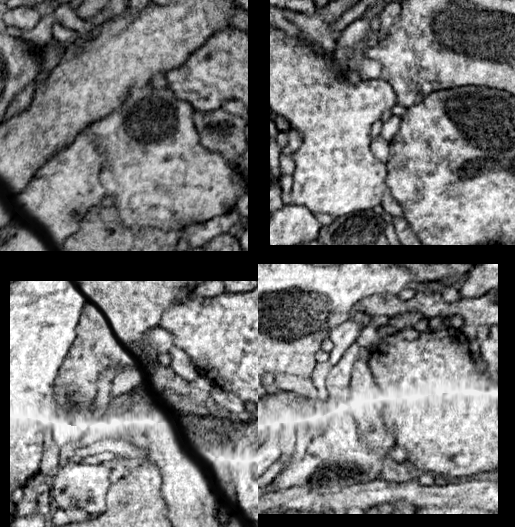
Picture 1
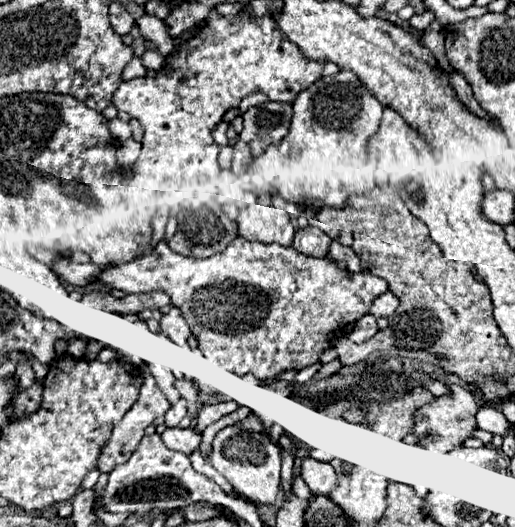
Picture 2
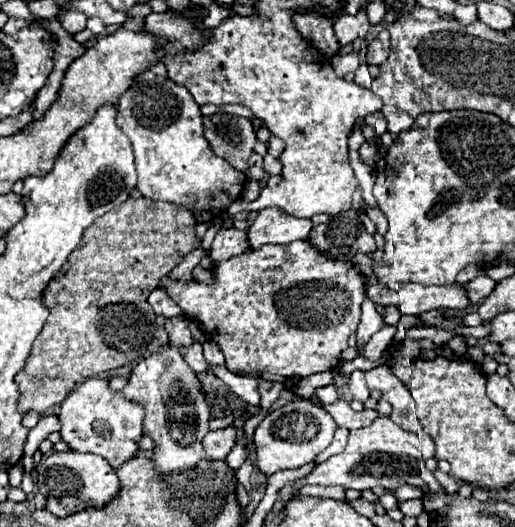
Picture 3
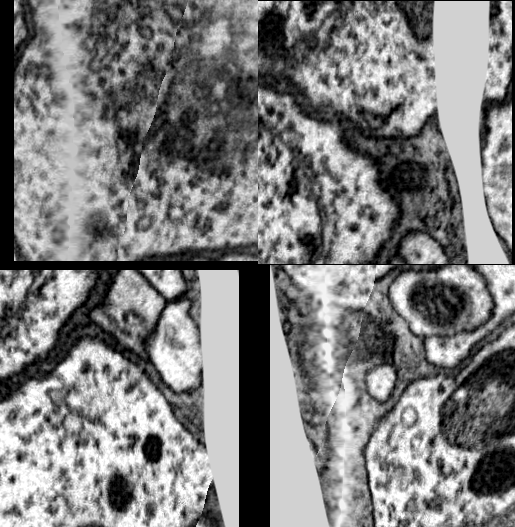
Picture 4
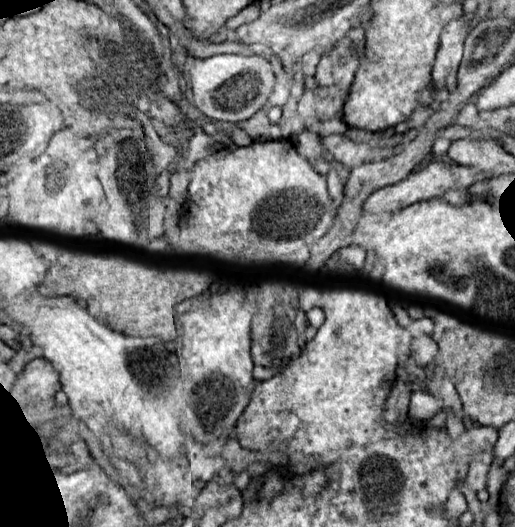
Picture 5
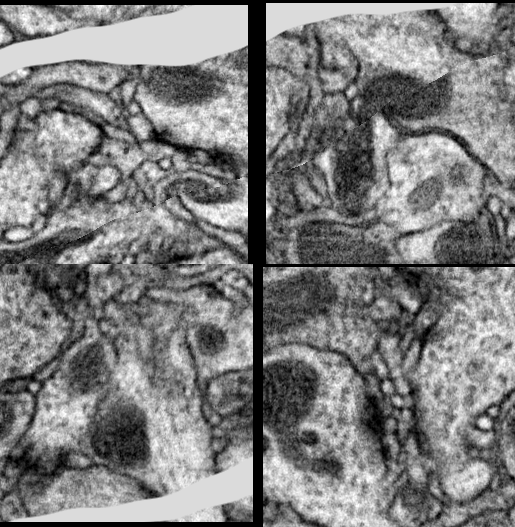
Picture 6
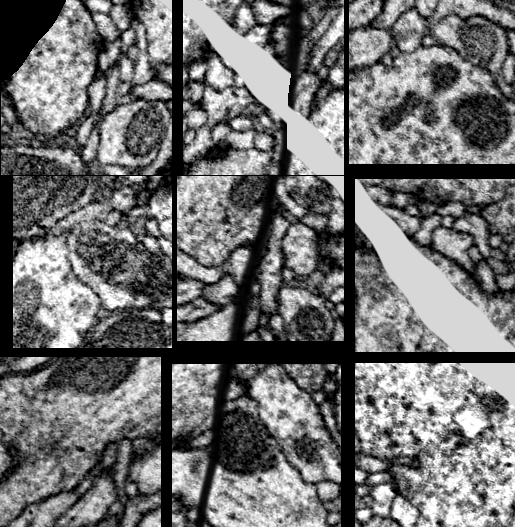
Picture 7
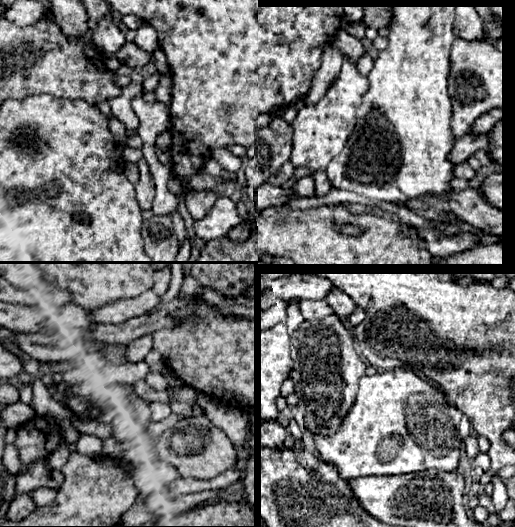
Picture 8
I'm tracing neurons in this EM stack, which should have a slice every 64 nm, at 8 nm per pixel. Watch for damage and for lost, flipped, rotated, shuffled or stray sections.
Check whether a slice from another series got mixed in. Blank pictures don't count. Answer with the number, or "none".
4

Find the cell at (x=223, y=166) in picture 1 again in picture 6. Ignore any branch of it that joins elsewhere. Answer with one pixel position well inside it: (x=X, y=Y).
(x=67, y=404)

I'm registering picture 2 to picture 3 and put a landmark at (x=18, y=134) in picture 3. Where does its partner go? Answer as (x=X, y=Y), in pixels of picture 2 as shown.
(x=476, y=129)

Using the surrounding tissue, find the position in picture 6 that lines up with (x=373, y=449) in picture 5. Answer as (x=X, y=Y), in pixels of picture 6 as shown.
(x=473, y=274)

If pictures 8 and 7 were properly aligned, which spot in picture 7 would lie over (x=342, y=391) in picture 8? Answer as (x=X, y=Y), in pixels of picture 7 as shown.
(x=103, y=275)

